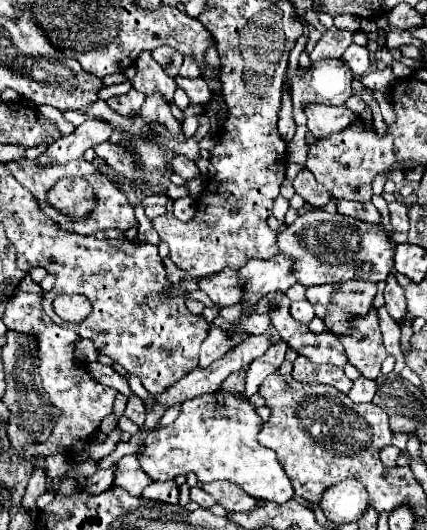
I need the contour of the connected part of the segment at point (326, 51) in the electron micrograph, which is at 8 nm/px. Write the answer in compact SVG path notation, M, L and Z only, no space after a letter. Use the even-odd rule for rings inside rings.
M329 28L323 32L321 40L315 44L315 50L311 52L311 62L319 58L341 58L341 54L347 50L347 46L353 44L353 32Z

